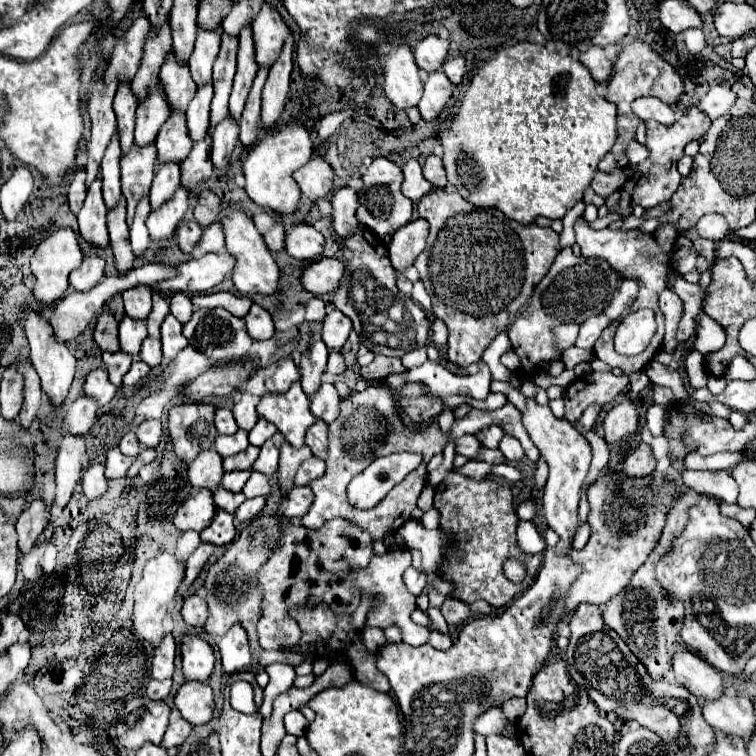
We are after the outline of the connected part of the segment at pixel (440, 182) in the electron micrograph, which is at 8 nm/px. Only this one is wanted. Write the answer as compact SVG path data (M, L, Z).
M427 156L425 164L423 164L423 176L435 186L435 188L443 188L447 184L447 178L445 178L445 168L441 164L441 158L439 156Z

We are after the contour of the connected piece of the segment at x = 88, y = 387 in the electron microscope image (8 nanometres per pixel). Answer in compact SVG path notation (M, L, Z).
M97 368L97 370L89 372L89 376L85 380L85 386L83 386L83 394L85 396L95 398L95 402L99 406L105 406L105 404L111 402L115 392L117 392L117 388L109 382L107 372L103 368Z

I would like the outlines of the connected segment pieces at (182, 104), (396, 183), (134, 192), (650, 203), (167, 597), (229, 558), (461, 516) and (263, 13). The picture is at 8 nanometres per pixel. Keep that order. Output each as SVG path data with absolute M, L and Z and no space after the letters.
M173 52L167 54L167 60L161 66L159 78L163 82L171 110L187 110L197 86L187 70L187 62L181 62Z
M377 156L367 168L367 172L363 174L363 188L357 192L359 194L359 210L357 210L359 224L367 226L379 236L393 234L395 230L405 226L413 218L413 202L401 194L401 182L403 182L401 168L389 158Z
M155 142L147 146L133 146L121 156L121 188L127 198L127 222L133 222L137 202L149 192L157 164Z
M693 104L691 108L687 108L687 112L671 126L663 126L655 120L649 120L647 122L647 142L645 142L645 146L649 150L649 158L643 160L641 164L637 164L633 178L627 180L627 184L621 188L621 198L611 212L621 214L621 216L631 216L633 208L637 204L643 206L645 210L649 210L663 202L669 202L681 184L681 174L677 170L677 162L683 156L683 148L687 146L687 142L701 138L709 126L711 126L711 120L699 108L699 104Z
M159 552L155 558L151 558L143 570L143 578L135 586L135 610L133 610L133 626L137 634L157 646L163 638L163 618L167 614L169 602L175 598L179 584L185 578L185 564L181 564L175 554L171 552Z
M257 518L245 524L239 534L239 540L227 546L227 552L209 568L205 588L207 588L207 604L209 604L209 620L205 622L205 630L211 636L225 634L235 622L243 624L249 634L249 644L257 654L261 650L255 634L255 626L261 618L261 590L255 582L257 570L267 562L269 550L275 546L279 538L279 518Z
M451 470L439 486L447 488L437 488L435 508L441 514L441 528L447 530L447 534L453 534L453 548L447 552L447 558L441 566L441 574L455 584L453 596L463 600L465 604L485 600L495 608L513 602L531 586L531 582L535 582L541 554L521 554L519 560L527 570L523 582L515 584L503 574L503 566L511 558L511 554L521 552L515 540L515 528L519 518L511 506L511 488L505 484L505 480L497 484L491 480L491 476L487 476L483 482L477 482L469 476L463 476L459 470Z
M263 2L251 26L255 38L255 60L259 66L271 66L283 48L289 28L283 22L277 8L269 2Z

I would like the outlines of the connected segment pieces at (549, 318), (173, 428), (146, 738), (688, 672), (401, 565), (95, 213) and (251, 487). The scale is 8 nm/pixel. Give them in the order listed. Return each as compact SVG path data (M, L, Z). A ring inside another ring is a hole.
M563 248L545 278L535 286L531 296L531 306L521 310L521 318L513 320L509 328L509 338L517 354L525 354L525 361L521 360L521 368L518 374L530 376L540 368L543 360L555 358L555 346L553 346L553 328L555 324L563 322L585 322L591 314L601 314L605 306L611 302L615 288L619 286L619 274L607 266L601 258L583 258L571 254L571 248Z
M181 404L169 410L167 428L175 446L175 454L181 460L191 462L201 450L213 448L213 442L217 438L213 414L213 404Z
M135 698L125 706L123 720L115 724L119 742L129 748L137 750L145 742L161 744L163 734L169 724L169 706L163 700L149 700L149 698Z
M677 648L671 658L671 672L679 684L683 684L693 696L701 698L719 698L723 694L721 674L701 660L691 650Z
M407 548L403 550L387 550L385 554L373 554L369 566L355 570L355 584L361 590L361 596L371 596L371 608L367 612L367 622L365 626L375 626L375 628L387 628L387 626L399 626L403 634L403 642L411 646L421 646L427 643L429 638L429 628L417 626L411 622L411 612L417 608L415 606L415 596L407 592L401 576L403 572L411 566L411 552Z
M95 178L95 182L91 182L91 186L87 188L87 198L83 202L83 208L77 214L79 232L87 242L95 246L109 244L105 216L107 216L107 206L101 196L101 178Z
M251 472L251 478L247 480L245 488L243 488L243 494L247 498L255 498L255 496L267 496L269 494L269 482L267 482L267 476L259 474L259 472Z

